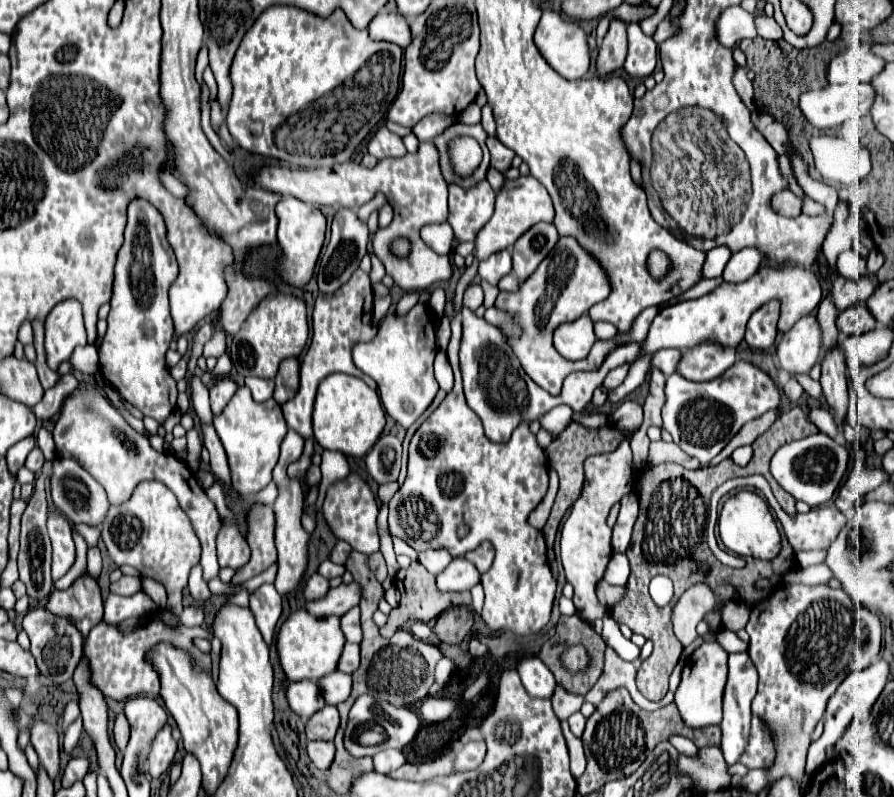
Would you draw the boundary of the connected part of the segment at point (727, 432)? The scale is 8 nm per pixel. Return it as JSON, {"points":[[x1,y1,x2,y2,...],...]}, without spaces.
{"points":[[737,361,731,369,727,369,727,373,723,373,723,377,717,377,715,381,707,381,707,383,685,381,685,377,673,373,667,377,665,393,667,393,667,403,663,407,663,427,673,435,673,441,685,453,697,457,701,463,711,461,747,421,761,417,767,411,779,411,781,407,781,389,765,371,761,371,759,367,747,361]]}

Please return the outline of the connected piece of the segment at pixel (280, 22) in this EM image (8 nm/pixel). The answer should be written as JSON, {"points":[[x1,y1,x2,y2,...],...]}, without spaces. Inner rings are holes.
{"points":[[271,5,245,33,231,65,233,97,227,111,229,133,241,149,275,157,295,167,329,167,343,163,369,135,371,127,385,119,387,109,399,93,403,49,409,45,411,27,399,13,383,11,371,21,369,29,355,29,341,9,335,9,329,17,319,17,293,5],[283,125,289,129,289,135,283,135]]}

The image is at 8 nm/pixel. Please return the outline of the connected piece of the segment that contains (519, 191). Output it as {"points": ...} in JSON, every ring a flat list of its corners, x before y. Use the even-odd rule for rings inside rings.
{"points":[[527,175,527,177,517,177,513,181,505,181,505,187,497,193,497,201,495,201,495,213,493,217,487,221,487,225,479,231,477,241,475,241,475,257,479,261,491,257,493,253,499,253,503,249,511,249,513,243,527,231,531,229,535,223,553,223,555,219,555,209,551,203,551,197,547,193,547,189,535,181,535,177]]}

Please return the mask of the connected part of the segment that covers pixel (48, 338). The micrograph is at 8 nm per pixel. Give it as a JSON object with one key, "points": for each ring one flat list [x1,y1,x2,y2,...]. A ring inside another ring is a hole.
{"points":[[67,299,59,303,45,321,45,349,47,363,57,369,61,361,67,361,77,345,87,343,87,333,83,325,83,309,77,299]]}

